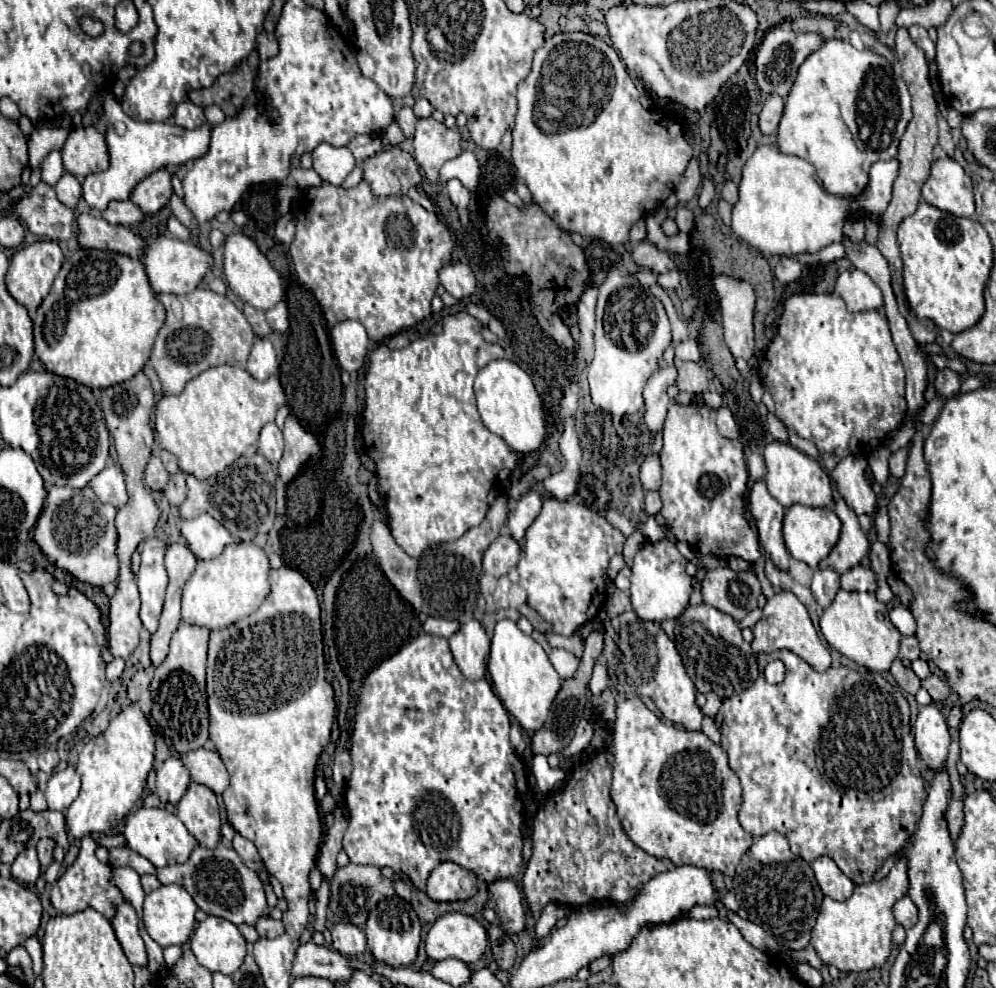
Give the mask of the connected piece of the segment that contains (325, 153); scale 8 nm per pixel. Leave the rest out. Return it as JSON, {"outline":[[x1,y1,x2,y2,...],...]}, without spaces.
{"outline":[[320,143,312,151,314,171,322,177,322,181,332,185,342,185,342,181,350,175,356,161,348,147,332,147,328,143]]}

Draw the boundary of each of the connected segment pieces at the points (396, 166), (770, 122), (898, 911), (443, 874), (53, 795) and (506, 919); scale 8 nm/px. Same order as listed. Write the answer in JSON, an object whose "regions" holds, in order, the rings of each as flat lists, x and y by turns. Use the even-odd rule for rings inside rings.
{"regions":[[[398,147,368,157,362,169,374,195,404,195,422,181,418,163]],[[772,95,766,99,762,113,760,113,760,129,766,135,772,135,778,131,778,123,782,119,782,109,784,109,784,101,778,95]],[[902,897,900,901,894,903,892,911,894,911,896,921,898,921,904,929,908,929,908,927,912,927,912,923,916,923,916,905,912,903,912,899]],[[444,861,430,873,426,893,434,901,470,899,478,893,478,875,458,863]],[[72,765,52,773,44,793,48,809,66,811,70,803,78,797,78,791,80,791,80,777,76,775,76,769]],[[500,879,490,885,490,893,496,899,497,916,502,929,508,933,518,933,524,929,524,897,520,887,512,879]]]}

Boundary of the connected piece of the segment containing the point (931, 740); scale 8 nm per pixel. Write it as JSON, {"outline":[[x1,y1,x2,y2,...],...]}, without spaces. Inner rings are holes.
{"outline":[[932,703,920,707,914,723,914,739,920,759,926,763,928,769,938,771,948,755,950,733,940,709]]}

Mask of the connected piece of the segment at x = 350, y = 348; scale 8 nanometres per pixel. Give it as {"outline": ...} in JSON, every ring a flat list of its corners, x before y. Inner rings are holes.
{"outline":[[342,321,334,325,330,338,340,367,348,373,358,371,368,353,368,335,360,321]]}

